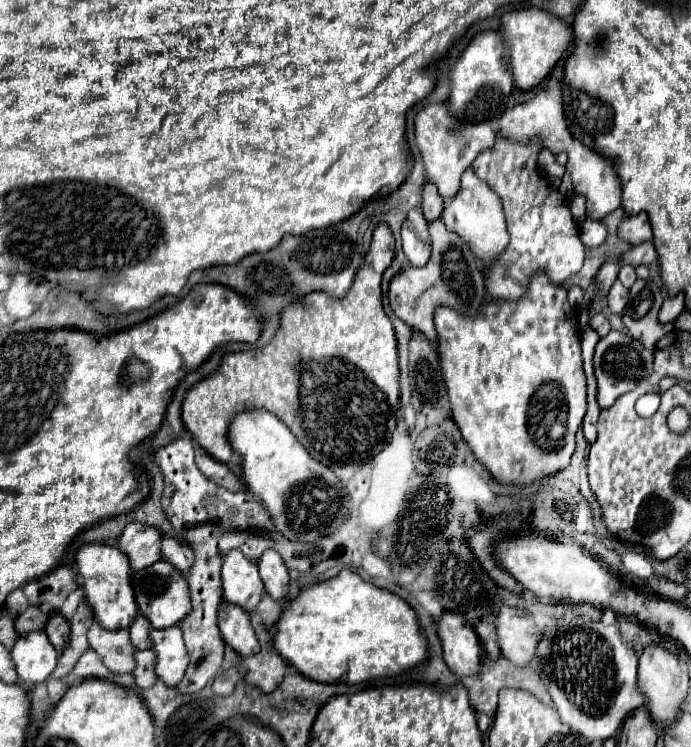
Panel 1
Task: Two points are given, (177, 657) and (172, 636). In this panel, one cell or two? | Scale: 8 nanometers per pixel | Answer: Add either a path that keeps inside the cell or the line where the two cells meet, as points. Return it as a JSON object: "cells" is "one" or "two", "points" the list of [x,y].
{"cells":"one","points":[[175,647]]}

